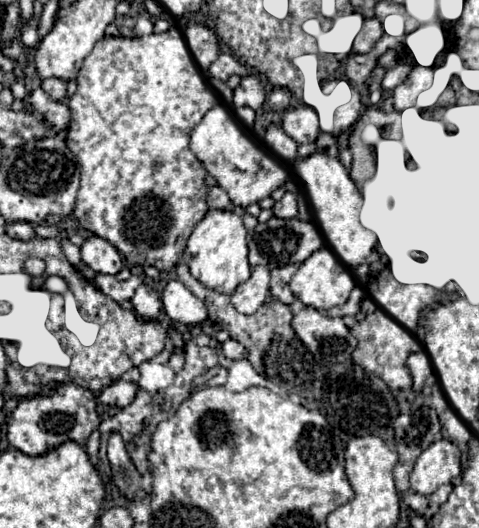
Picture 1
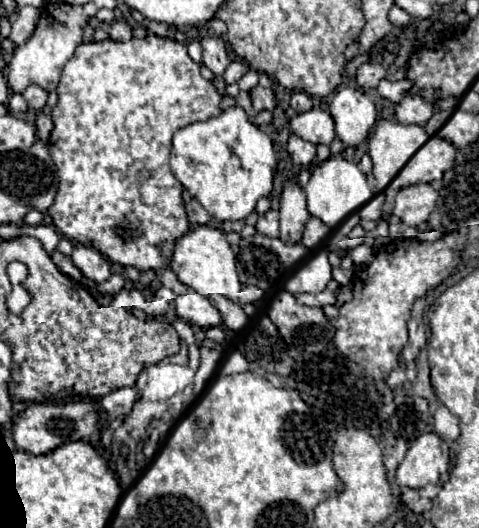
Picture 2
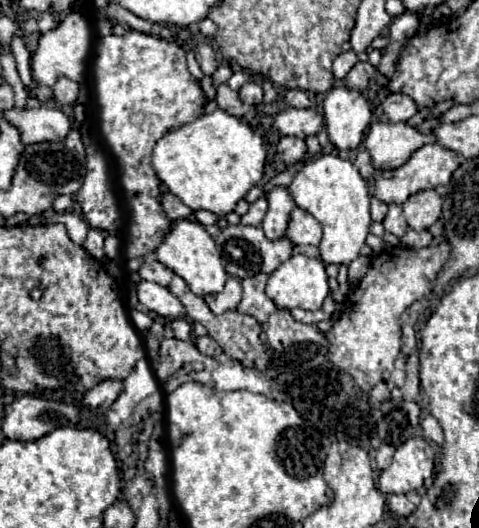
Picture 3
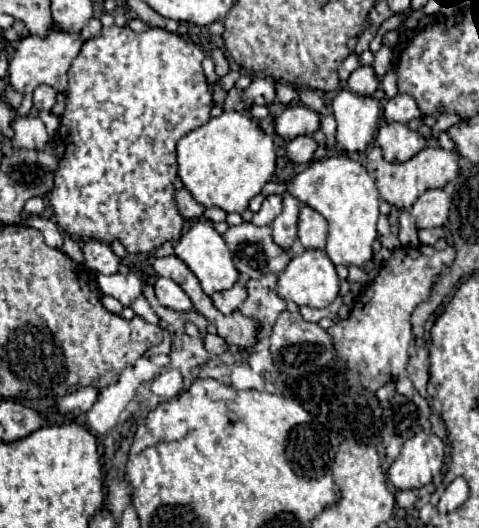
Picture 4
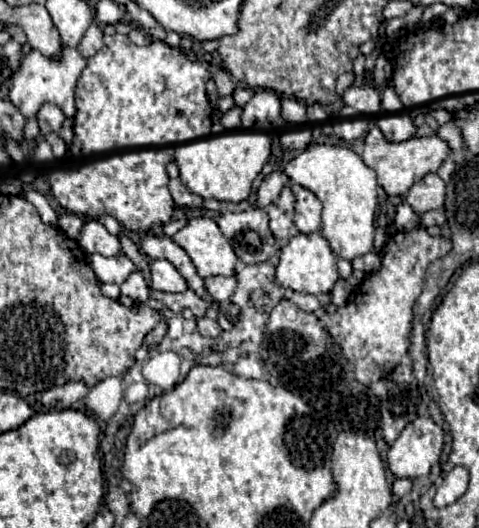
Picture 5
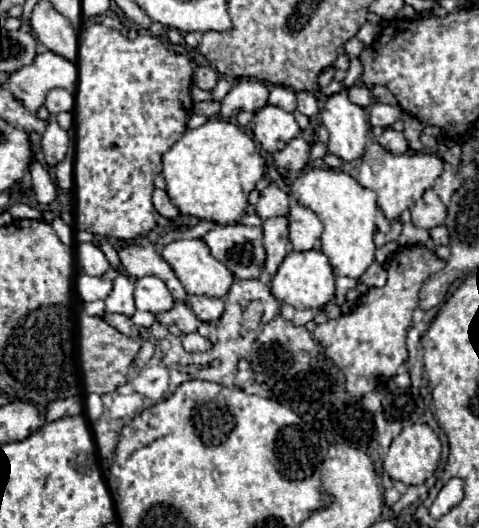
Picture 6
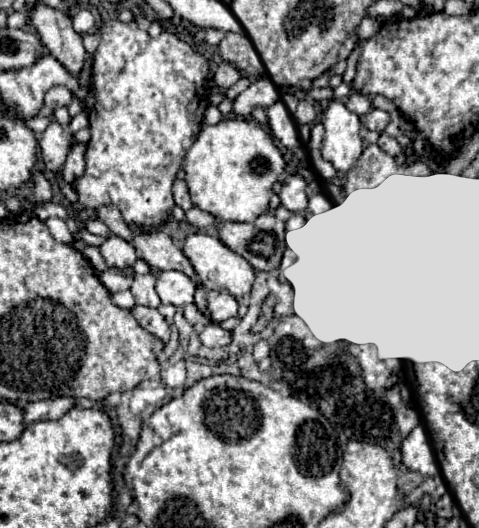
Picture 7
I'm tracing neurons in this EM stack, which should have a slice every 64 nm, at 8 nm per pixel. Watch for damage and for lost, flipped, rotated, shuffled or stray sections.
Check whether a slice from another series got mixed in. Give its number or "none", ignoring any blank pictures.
none

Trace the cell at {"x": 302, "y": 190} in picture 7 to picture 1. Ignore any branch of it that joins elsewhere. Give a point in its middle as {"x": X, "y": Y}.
{"x": 286, "y": 207}

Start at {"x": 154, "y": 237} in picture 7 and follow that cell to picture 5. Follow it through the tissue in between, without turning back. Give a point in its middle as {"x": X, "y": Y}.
{"x": 159, "y": 247}

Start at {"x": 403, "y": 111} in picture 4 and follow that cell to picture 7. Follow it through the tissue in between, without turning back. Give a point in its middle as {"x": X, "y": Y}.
{"x": 378, "y": 120}

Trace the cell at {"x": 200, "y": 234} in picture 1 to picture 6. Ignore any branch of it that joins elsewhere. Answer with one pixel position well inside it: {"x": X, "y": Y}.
{"x": 203, "y": 277}

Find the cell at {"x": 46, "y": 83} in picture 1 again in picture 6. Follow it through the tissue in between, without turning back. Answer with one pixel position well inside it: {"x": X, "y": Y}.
{"x": 59, "y": 101}

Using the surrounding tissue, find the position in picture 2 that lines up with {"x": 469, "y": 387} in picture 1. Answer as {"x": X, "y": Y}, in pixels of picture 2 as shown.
{"x": 474, "y": 366}

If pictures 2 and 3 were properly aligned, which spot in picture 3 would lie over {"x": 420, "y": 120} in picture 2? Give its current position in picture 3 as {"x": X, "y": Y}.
{"x": 415, "y": 114}

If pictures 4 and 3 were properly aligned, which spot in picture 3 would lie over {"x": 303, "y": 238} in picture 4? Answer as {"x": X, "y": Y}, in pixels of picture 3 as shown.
{"x": 294, "y": 240}

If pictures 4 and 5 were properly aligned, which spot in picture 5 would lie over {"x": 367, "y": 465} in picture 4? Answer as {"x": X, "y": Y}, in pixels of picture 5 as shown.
{"x": 365, "y": 455}

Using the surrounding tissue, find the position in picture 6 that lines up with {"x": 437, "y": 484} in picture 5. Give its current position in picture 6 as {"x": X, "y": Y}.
{"x": 432, "y": 494}

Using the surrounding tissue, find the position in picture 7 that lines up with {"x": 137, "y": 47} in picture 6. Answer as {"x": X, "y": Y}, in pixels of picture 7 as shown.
{"x": 160, "y": 40}

